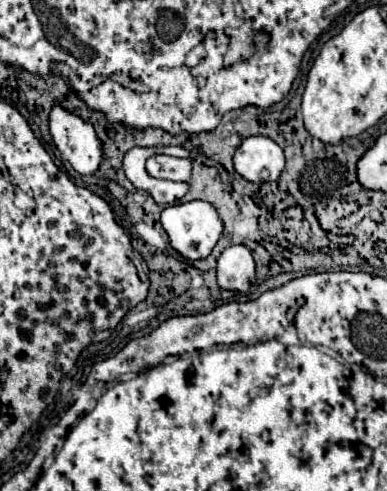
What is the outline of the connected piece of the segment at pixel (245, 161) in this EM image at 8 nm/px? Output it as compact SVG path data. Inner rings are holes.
M249 136L233 156L235 172L247 182L275 182L285 168L285 156L279 144L265 136Z

